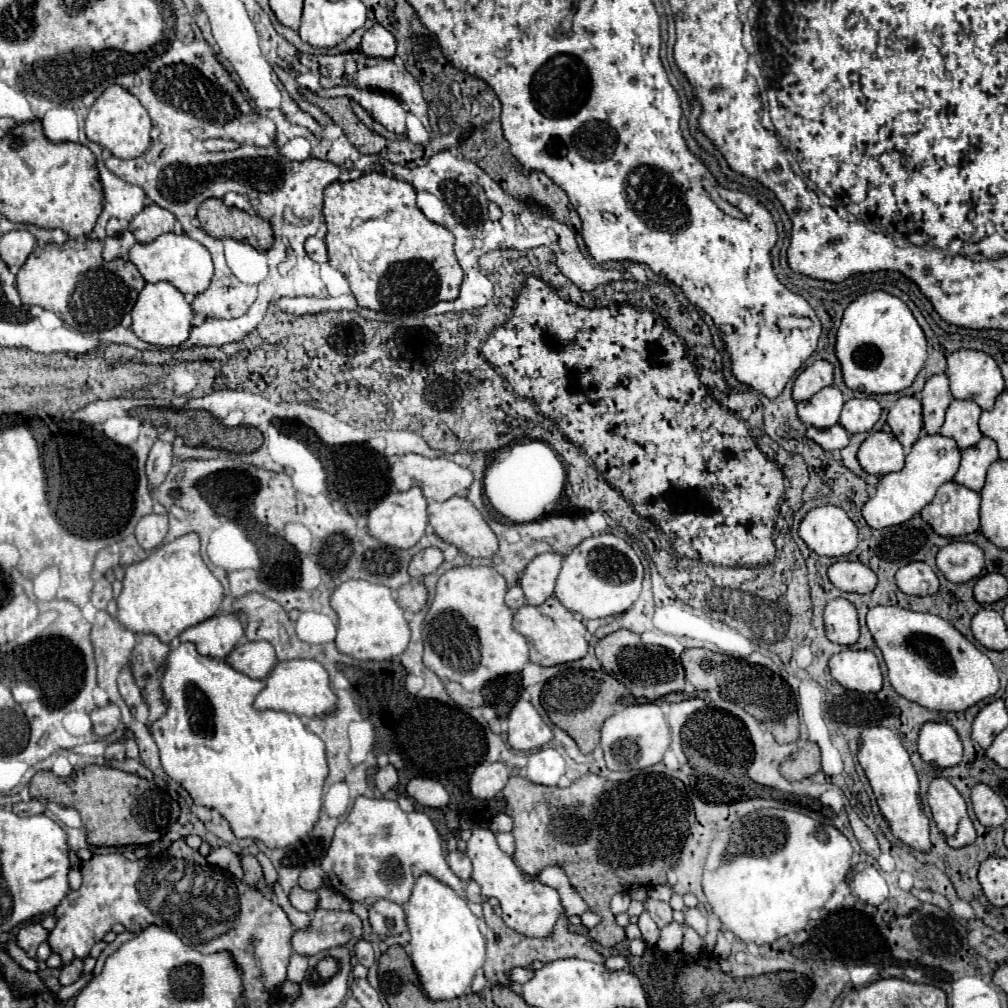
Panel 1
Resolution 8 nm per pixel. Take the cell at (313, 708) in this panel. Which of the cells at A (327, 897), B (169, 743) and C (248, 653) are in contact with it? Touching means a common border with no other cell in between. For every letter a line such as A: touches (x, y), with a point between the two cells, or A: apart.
A: apart
B: touches (271, 709)
C: touches (270, 671)

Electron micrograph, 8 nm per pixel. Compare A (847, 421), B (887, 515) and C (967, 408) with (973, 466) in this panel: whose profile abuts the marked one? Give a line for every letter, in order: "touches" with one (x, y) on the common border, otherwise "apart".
A: apart
B: touches (959, 465)
C: touches (972, 445)

